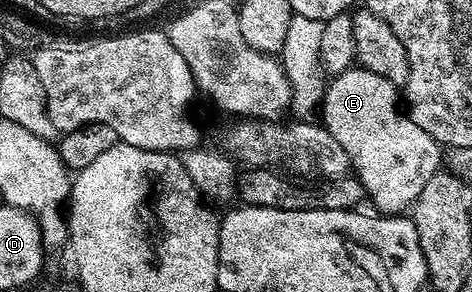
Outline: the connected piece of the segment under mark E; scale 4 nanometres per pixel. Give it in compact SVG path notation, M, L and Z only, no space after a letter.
M351 68L333 75L325 83L325 90L320 107L320 122L332 136L332 140L340 143L340 148L348 152L350 170L353 177L360 180L366 190L366 198L374 201L373 209L387 216L398 216L405 208L413 207L420 196L420 188L432 180L444 162L443 147L424 128L412 124L410 115L404 112L400 101L399 87L394 86L384 76L376 76L376 72L368 72L361 68Z

